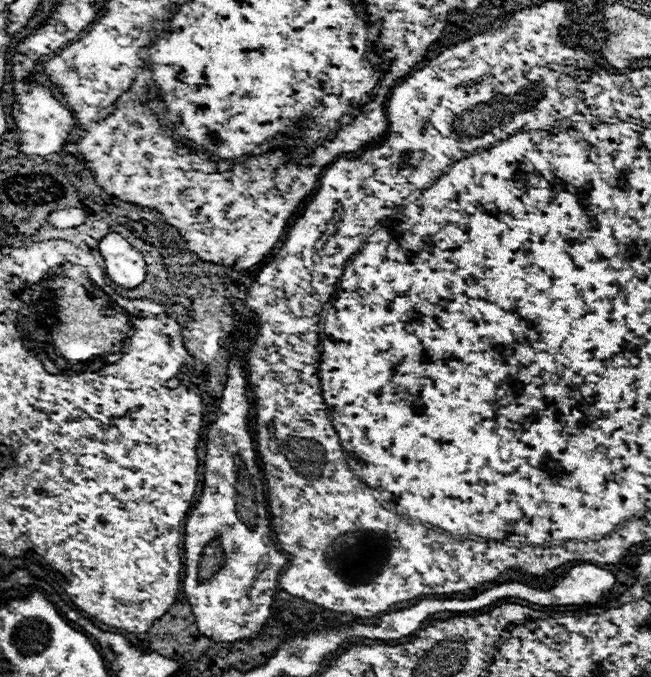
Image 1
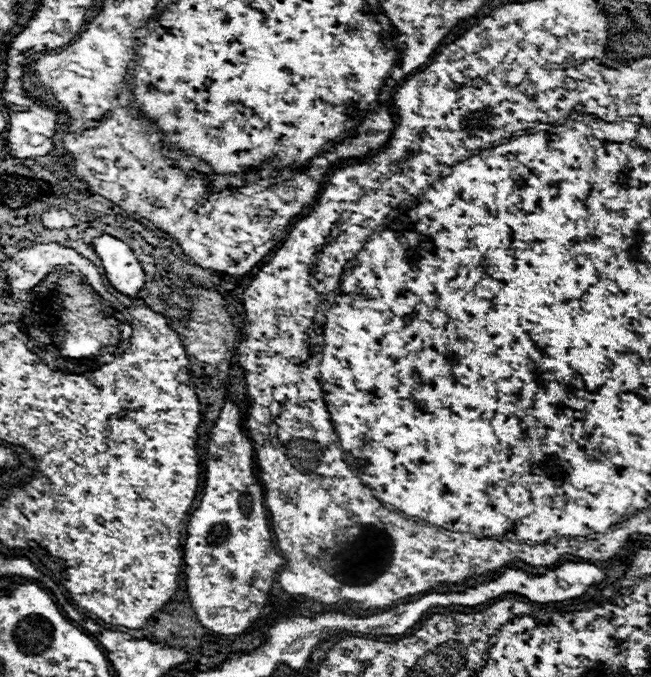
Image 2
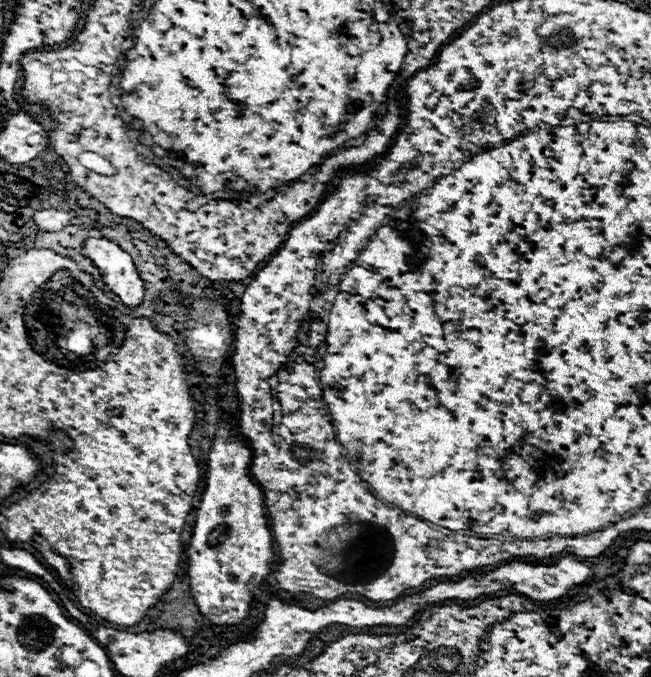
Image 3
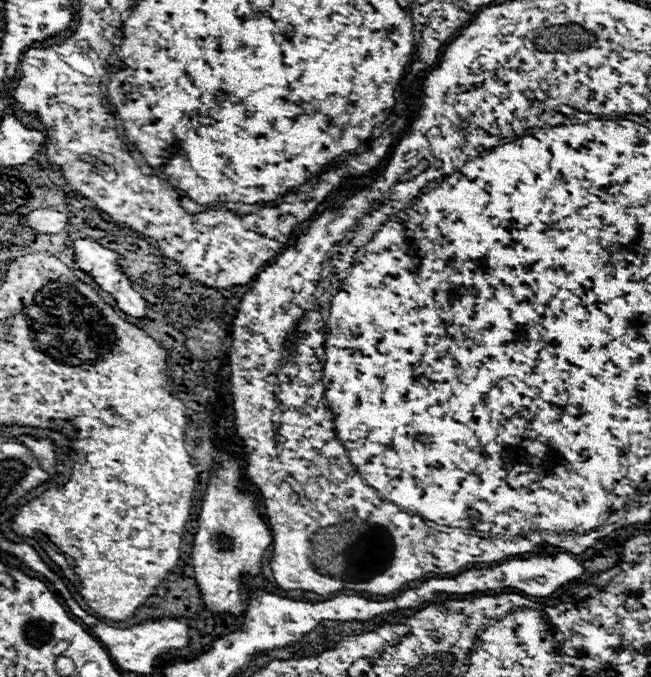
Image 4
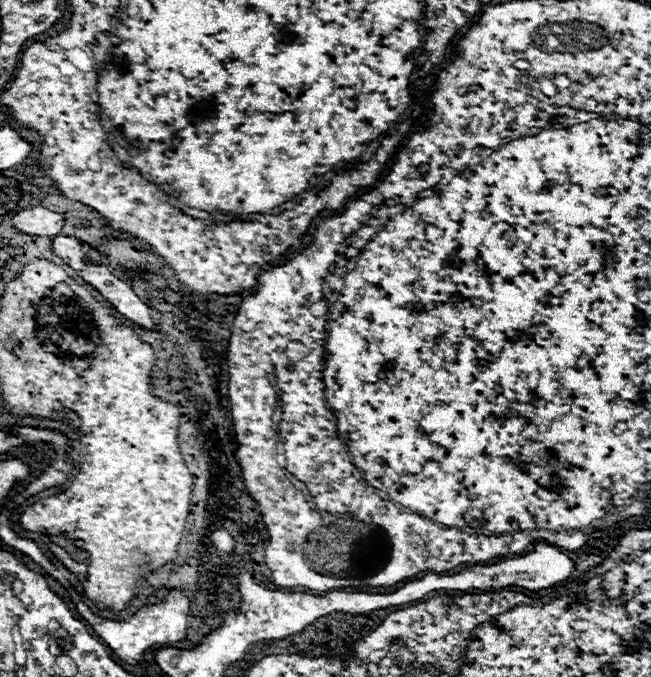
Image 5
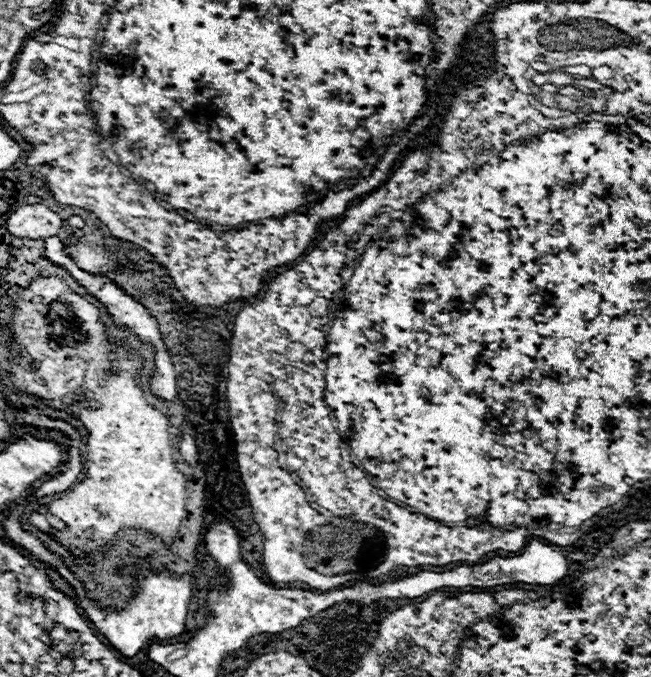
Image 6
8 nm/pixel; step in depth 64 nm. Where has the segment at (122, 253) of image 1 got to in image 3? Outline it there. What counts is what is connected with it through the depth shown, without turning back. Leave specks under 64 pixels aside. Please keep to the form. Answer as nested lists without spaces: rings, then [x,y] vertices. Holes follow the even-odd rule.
[[[88,238],[84,254],[94,260],[108,290],[118,294],[130,308],[138,306],[144,296],[144,282],[132,262],[132,256],[108,238]]]

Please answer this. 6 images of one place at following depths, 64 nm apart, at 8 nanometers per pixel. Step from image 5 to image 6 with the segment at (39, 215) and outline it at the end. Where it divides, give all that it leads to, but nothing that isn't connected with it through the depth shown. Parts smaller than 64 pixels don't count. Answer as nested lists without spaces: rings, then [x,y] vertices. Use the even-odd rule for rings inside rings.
[[[42,204],[20,206],[8,218],[8,224],[6,224],[12,236],[30,238],[30,240],[38,240],[38,238],[44,240],[44,238],[56,236],[60,226],[62,226],[62,218]]]

